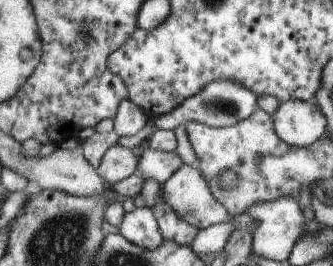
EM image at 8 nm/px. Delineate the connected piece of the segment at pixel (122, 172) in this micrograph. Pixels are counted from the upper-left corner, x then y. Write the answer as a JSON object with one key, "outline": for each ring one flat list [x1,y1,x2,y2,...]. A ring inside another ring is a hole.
{"outline":[[118,144,106,152,101,165,96,170,111,187,136,173,138,163,139,158,131,148]]}

